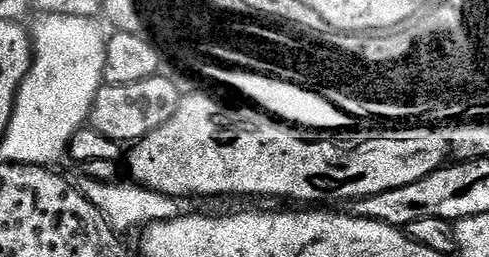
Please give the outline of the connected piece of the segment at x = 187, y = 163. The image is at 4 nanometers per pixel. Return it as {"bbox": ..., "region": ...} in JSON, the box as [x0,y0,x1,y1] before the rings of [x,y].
{"bbox":[125,93,449,203],"region":[[[187,93],[182,98],[180,105],[177,107],[176,114],[164,126],[158,127],[155,131],[149,134],[147,137],[143,137],[138,141],[134,142],[130,146],[129,152],[126,154],[125,161],[131,164],[131,177],[130,180],[136,185],[143,185],[147,189],[152,189],[158,193],[164,193],[170,197],[177,197],[180,199],[186,199],[186,197],[288,197],[291,201],[311,201],[307,203],[327,203],[323,201],[340,201],[340,203],[346,203],[354,201],[357,197],[368,197],[369,195],[377,195],[381,191],[389,191],[390,189],[396,189],[397,187],[405,187],[409,183],[417,183],[421,179],[425,179],[425,175],[429,175],[433,171],[444,168],[445,162],[448,160],[447,149],[449,153],[449,141],[447,145],[447,137],[442,133],[442,128],[436,127],[437,129],[413,129],[417,127],[397,127],[401,129],[391,129],[388,133],[351,133],[352,131],[316,131],[314,129],[308,129],[306,127],[296,127],[286,121],[280,121],[276,119],[272,114],[266,111],[260,111],[255,107],[247,107],[251,109],[238,109],[235,105],[222,105],[215,97],[210,97],[207,93]]]}

